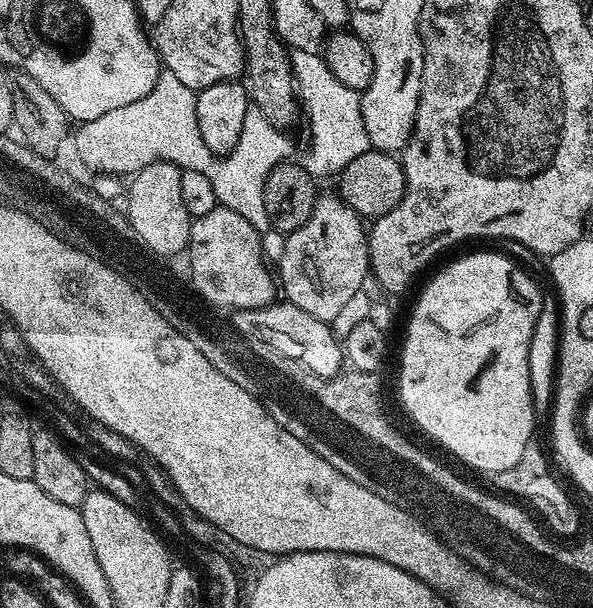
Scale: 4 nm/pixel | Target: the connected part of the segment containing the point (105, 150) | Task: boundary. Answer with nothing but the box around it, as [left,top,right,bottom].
[72,70,294,234]

